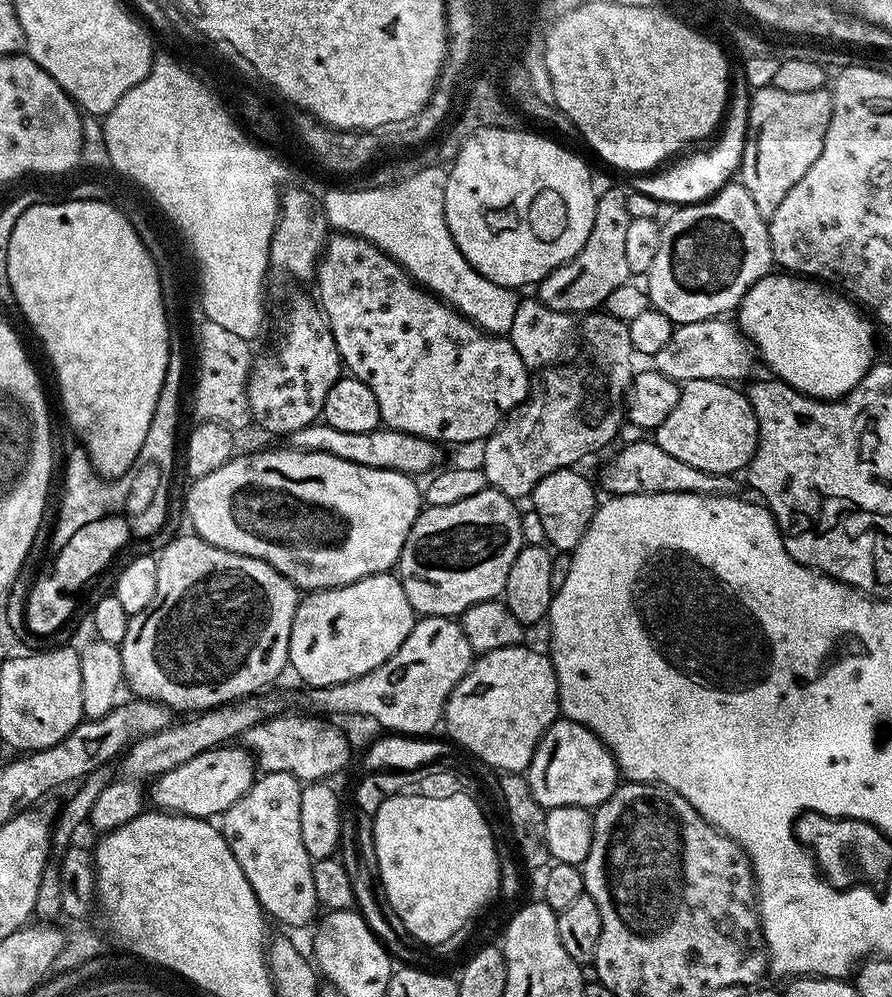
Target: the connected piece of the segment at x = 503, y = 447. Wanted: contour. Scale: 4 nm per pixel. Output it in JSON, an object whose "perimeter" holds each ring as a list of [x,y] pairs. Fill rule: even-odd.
{"perimeter":[[[597,310],[583,317],[578,328],[579,335],[584,336],[588,347],[588,360],[592,368],[579,368],[576,364],[561,362],[551,368],[541,368],[531,381],[528,397],[505,416],[502,423],[483,441],[484,461],[482,467],[488,487],[498,489],[513,502],[531,497],[534,486],[559,468],[570,468],[579,465],[583,456],[604,448],[620,432],[620,423],[626,420],[626,397],[632,386],[634,353],[630,342],[630,330],[627,323],[616,316],[607,316],[604,310]]]}

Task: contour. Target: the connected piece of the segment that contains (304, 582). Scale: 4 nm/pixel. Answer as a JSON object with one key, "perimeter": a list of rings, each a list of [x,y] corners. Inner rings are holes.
{"perimeter":[[[283,446],[284,448],[268,448],[265,452],[248,452],[245,456],[240,454],[233,455],[231,460],[226,461],[222,466],[218,466],[218,470],[214,470],[214,474],[206,474],[202,478],[192,480],[187,485],[186,495],[184,496],[184,512],[186,513],[187,523],[192,523],[191,531],[195,535],[201,536],[206,542],[210,542],[214,546],[218,546],[222,550],[230,550],[234,554],[242,554],[243,556],[249,556],[250,558],[258,558],[262,562],[266,562],[270,566],[274,566],[274,570],[278,570],[278,574],[282,574],[287,578],[291,584],[295,584],[297,589],[307,590],[308,592],[318,592],[322,588],[341,588],[347,584],[353,584],[358,582],[362,578],[367,576],[377,576],[380,572],[388,572],[389,570],[397,567],[400,559],[400,551],[402,546],[406,542],[406,538],[410,534],[410,526],[414,526],[414,522],[420,516],[422,511],[422,488],[413,477],[408,476],[405,472],[395,472],[389,468],[371,468],[370,466],[362,466],[361,464],[355,464],[354,462],[346,462],[346,458],[334,458],[334,454],[322,454],[321,452],[303,452],[297,448],[291,446]]]}

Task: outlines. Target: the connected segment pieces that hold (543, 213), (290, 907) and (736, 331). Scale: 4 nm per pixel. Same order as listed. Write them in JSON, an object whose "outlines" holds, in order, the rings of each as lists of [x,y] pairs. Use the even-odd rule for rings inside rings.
{"outlines":[[[[484,128],[469,136],[447,169],[444,203],[446,226],[450,226],[450,234],[466,262],[490,282],[513,290],[521,290],[527,284],[539,285],[546,274],[570,262],[586,246],[594,226],[598,195],[598,188],[592,185],[592,172],[582,157],[536,132],[524,131]]],[[[265,772],[222,817],[222,831],[226,842],[234,858],[238,858],[238,866],[242,866],[242,874],[246,874],[246,882],[250,882],[260,907],[271,919],[273,916],[278,923],[289,924],[292,928],[306,927],[312,919],[317,919],[316,912],[318,913],[312,873],[313,859],[306,846],[302,846],[301,787],[301,781],[294,779],[288,772]]],[[[717,318],[673,327],[670,342],[666,342],[666,346],[662,346],[662,350],[658,350],[654,358],[654,368],[655,371],[666,374],[668,378],[677,382],[685,380],[740,382],[736,380],[747,381],[753,375],[752,363],[757,363],[757,360],[757,350],[748,336],[731,319]]]]}

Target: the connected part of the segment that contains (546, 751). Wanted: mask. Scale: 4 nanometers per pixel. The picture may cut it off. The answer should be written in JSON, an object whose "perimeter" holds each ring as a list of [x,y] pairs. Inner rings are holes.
{"perimeter":[[[557,718],[538,742],[534,750],[532,760],[526,769],[530,794],[538,798],[538,802],[545,808],[557,808],[558,806],[578,806],[595,810],[621,783],[620,769],[616,767],[616,759],[612,756],[612,749],[603,744],[588,728],[587,724],[579,724],[570,718]]]}

